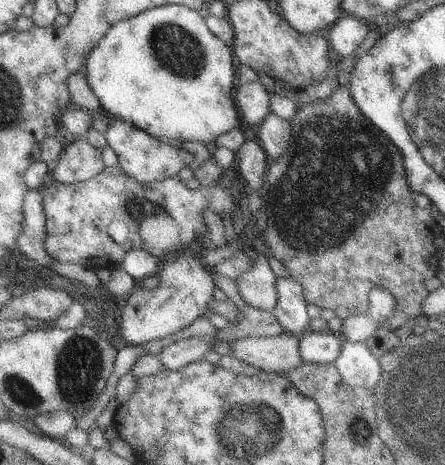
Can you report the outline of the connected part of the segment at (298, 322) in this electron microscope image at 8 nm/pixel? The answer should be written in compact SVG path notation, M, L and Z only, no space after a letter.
M290 276L277 279L275 284L278 298L273 310L274 318L278 320L285 334L301 337L309 331L311 322L303 288Z

